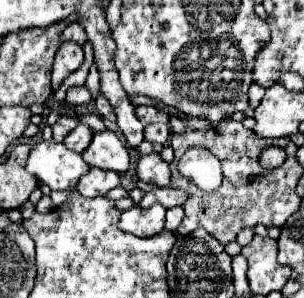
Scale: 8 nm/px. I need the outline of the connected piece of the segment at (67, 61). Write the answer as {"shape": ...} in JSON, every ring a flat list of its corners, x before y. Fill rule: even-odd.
{"shape":[[63,42,61,48,55,54,55,62,53,62,53,72,51,72,51,86,53,90,57,90,63,80,75,72,79,66,83,64,83,48,75,42]]}

